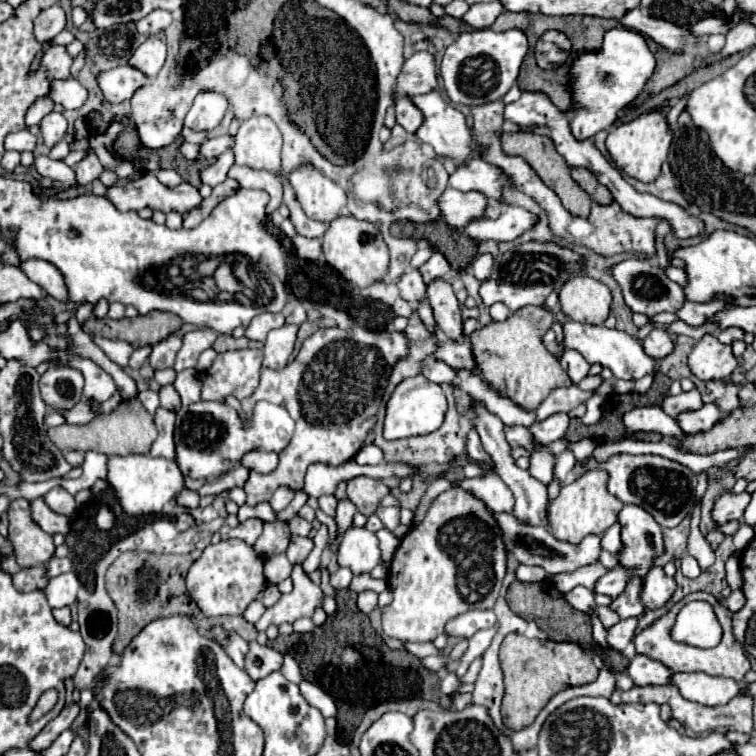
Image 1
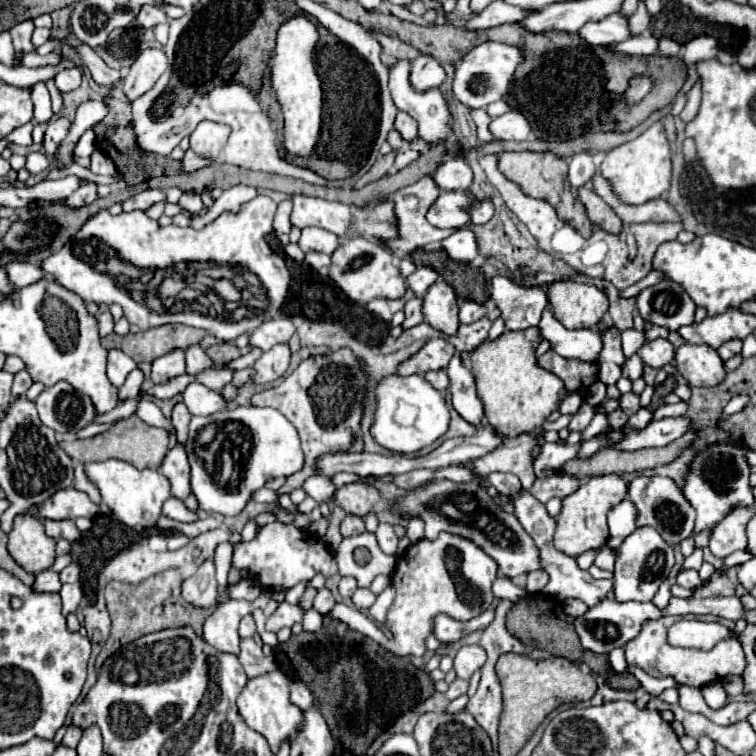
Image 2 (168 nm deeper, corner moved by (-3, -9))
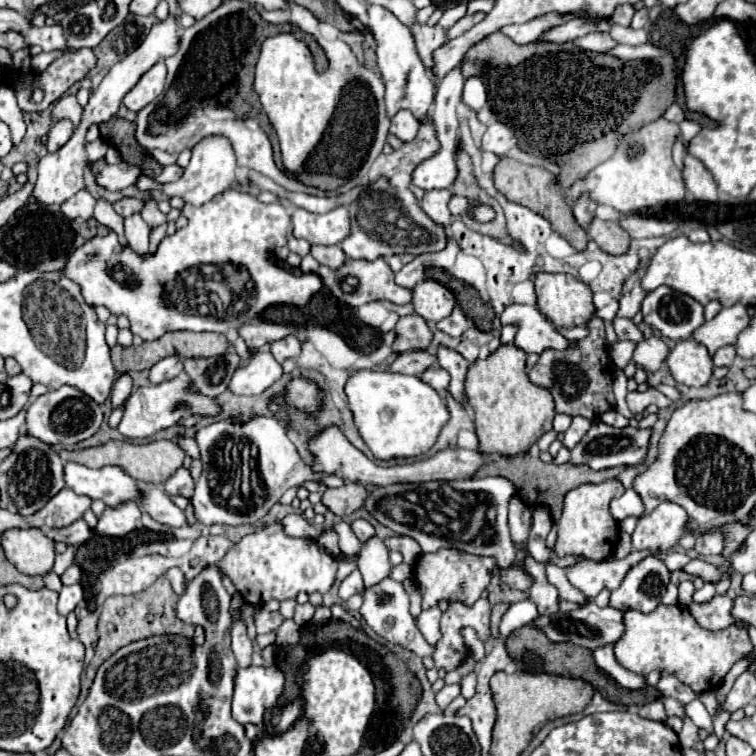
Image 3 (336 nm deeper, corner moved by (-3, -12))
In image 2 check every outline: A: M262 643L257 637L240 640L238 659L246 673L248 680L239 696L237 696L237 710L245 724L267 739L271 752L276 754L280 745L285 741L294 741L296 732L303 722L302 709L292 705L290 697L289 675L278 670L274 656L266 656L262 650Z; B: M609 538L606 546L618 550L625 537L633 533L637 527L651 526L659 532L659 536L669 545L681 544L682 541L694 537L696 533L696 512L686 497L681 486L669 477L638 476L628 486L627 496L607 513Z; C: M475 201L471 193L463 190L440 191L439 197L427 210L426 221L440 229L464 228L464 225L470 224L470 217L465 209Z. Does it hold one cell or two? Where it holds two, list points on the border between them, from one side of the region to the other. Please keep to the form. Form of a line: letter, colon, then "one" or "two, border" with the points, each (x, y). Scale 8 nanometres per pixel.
A: two, border (277, 670), (271, 670), (248, 678)
B: two, border (627, 495), (627, 498), (635, 506), (635, 523), (637, 526)
C: one

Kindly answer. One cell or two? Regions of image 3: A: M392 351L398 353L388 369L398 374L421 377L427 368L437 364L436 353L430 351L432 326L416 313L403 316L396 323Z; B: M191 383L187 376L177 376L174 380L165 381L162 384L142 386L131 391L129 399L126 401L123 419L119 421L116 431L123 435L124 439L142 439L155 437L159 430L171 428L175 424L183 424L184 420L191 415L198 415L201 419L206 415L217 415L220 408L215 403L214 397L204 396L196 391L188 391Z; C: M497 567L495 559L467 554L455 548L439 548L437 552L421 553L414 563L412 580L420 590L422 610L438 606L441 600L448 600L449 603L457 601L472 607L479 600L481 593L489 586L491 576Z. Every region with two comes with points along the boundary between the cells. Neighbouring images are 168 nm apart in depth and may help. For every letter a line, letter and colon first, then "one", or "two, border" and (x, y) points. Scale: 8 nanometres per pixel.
A: two, border (428, 348), (417, 348), (398, 353)
B: one
C: one

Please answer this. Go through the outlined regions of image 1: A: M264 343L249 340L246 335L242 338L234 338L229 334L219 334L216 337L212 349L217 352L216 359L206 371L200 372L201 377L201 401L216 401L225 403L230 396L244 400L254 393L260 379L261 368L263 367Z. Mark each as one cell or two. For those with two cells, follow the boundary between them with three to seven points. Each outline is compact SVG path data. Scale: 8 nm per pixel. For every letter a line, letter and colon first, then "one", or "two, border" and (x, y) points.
A: two, border (261, 349), (244, 347), (217, 353)

